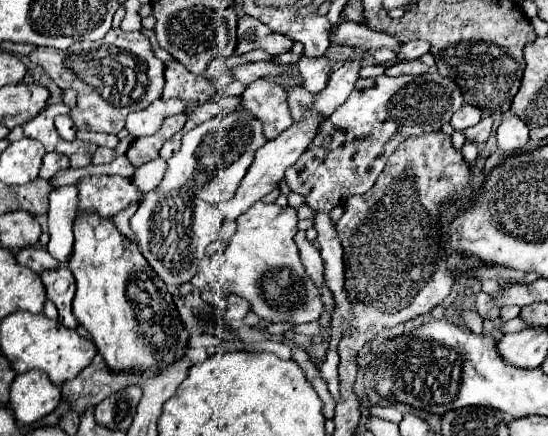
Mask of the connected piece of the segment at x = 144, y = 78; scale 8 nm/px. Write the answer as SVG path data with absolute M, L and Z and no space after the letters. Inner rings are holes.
M113 27L103 39L99 41L81 41L71 45L69 49L51 49L51 47L37 47L29 59L45 69L45 73L61 87L61 89L75 89L77 93L77 107L71 111L71 117L77 129L97 131L97 133L113 133L117 135L125 127L125 117L133 111L147 109L155 99L161 97L165 87L165 63L155 57L149 39L143 33L127 33L121 27Z

